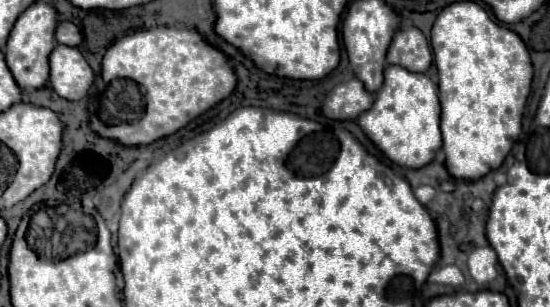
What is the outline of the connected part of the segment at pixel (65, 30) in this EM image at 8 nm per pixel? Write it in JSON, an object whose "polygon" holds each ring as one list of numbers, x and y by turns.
{"polygon":[[60,22,56,26,54,38,58,44,66,44,66,46,80,46,82,44,82,32,72,22]]}

